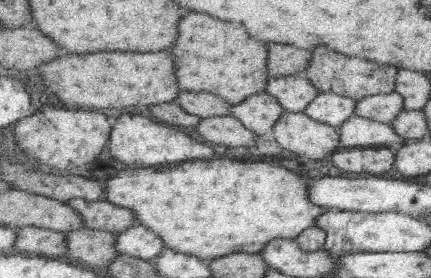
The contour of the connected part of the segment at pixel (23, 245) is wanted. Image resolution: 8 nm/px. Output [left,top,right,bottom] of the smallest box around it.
[16,227,68,257]

